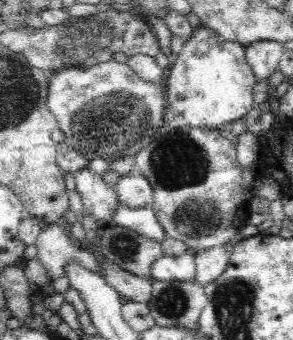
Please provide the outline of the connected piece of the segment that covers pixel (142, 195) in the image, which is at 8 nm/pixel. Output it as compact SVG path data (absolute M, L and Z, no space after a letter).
M134 165L128 175L117 183L116 193L121 202L131 209L153 206L154 190L150 182L142 176L138 167Z

